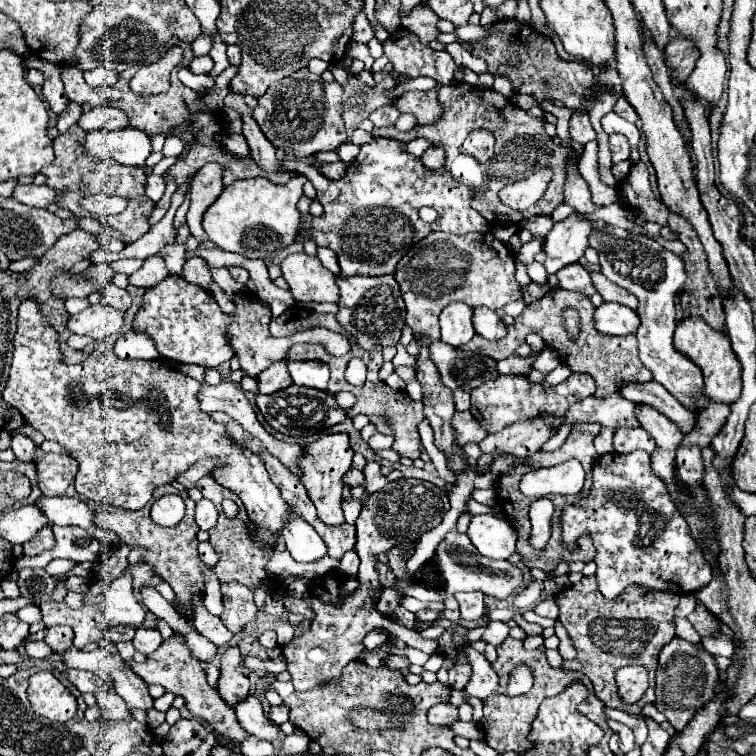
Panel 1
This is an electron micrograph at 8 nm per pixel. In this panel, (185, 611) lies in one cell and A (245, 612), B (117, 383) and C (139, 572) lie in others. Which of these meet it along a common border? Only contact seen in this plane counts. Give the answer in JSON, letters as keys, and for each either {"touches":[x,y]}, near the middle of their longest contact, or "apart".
{"A":"apart","B":{"touches":[152,496]},"C":{"touches":[151,568]}}

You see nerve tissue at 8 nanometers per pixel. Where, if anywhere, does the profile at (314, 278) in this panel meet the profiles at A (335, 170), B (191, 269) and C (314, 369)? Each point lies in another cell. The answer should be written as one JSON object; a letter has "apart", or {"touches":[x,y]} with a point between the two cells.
{"A":"apart","B":"apart","C":"apart"}

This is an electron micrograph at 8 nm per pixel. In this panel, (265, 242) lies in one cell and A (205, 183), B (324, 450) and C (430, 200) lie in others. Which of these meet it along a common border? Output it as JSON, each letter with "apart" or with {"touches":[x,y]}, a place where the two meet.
{"A":{"touches":[207,208]},"B":"apart","C":{"touches":[301,174]}}

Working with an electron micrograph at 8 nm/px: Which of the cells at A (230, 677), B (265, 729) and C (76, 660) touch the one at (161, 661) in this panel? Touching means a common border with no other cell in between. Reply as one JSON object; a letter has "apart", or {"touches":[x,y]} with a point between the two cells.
{"A":{"touches":[223,698]},"B":{"touches":[238,722]},"C":{"touches":[136,673]}}

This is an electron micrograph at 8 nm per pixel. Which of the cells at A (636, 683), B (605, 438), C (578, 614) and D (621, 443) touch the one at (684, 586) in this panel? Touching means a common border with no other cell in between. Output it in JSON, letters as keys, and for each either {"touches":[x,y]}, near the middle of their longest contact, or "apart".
{"A":"apart","B":{"touches":[606,453]},"C":{"touches":[628,588]},"D":{"touches":[633,451]}}

